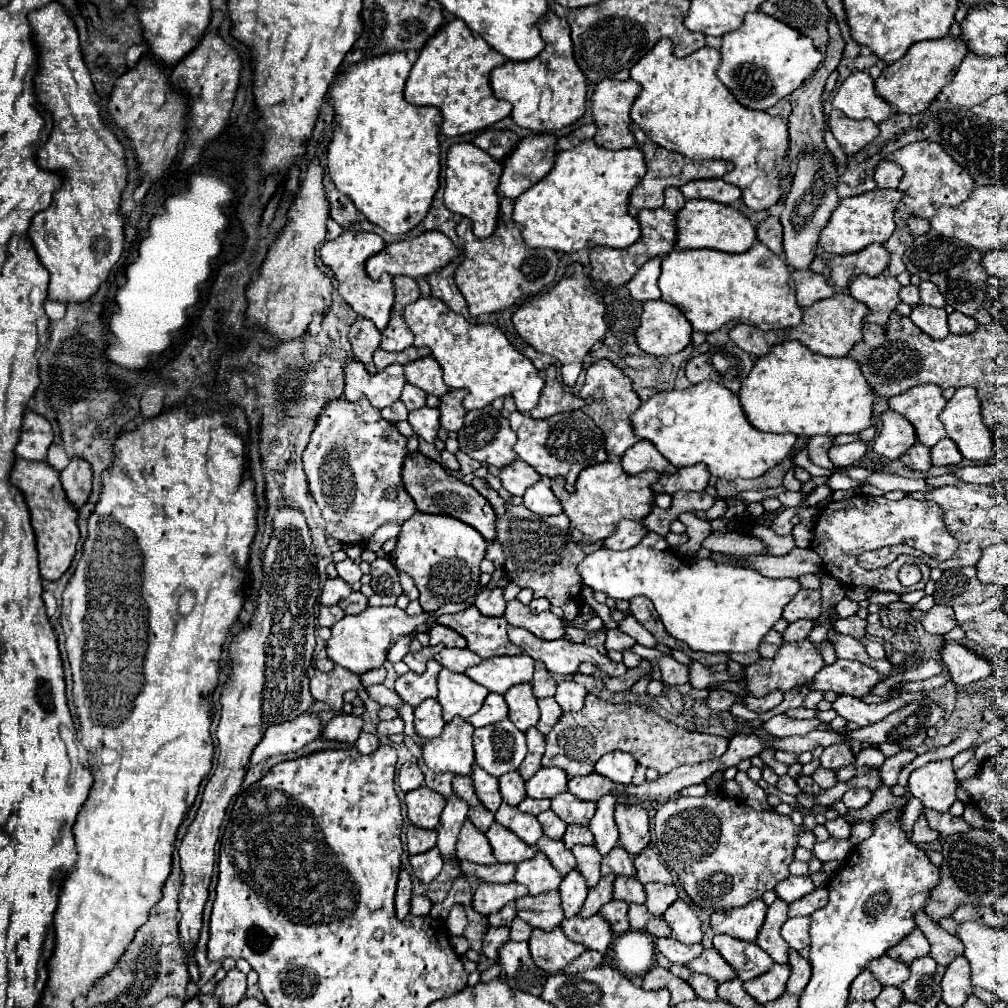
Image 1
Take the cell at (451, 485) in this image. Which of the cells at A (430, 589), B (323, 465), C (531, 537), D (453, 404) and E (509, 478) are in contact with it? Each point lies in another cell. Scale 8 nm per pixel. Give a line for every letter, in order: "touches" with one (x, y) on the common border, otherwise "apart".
A: touches (456, 519)
B: touches (404, 486)
C: touches (495, 528)
D: apart
E: apart

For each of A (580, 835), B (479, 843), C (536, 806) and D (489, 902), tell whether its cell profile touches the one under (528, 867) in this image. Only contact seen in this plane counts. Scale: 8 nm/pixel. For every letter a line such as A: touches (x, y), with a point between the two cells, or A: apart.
A: apart
B: apart
C: apart
D: touches (522, 885)

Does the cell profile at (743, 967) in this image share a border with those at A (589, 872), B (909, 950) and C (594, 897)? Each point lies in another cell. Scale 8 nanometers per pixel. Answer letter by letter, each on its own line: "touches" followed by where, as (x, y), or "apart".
A: apart
B: apart
C: apart

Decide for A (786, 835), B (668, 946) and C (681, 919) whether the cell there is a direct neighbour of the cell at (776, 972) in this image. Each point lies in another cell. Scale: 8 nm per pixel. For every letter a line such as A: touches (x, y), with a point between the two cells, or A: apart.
A: apart
B: apart
C: apart

